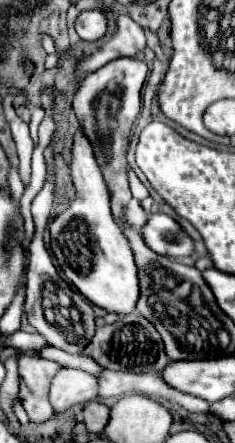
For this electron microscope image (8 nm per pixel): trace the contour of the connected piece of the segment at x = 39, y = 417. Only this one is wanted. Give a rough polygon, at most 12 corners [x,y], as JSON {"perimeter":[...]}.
{"perimeter":[[18,359],[20,403],[32,423],[54,415],[48,385],[60,363]]}

